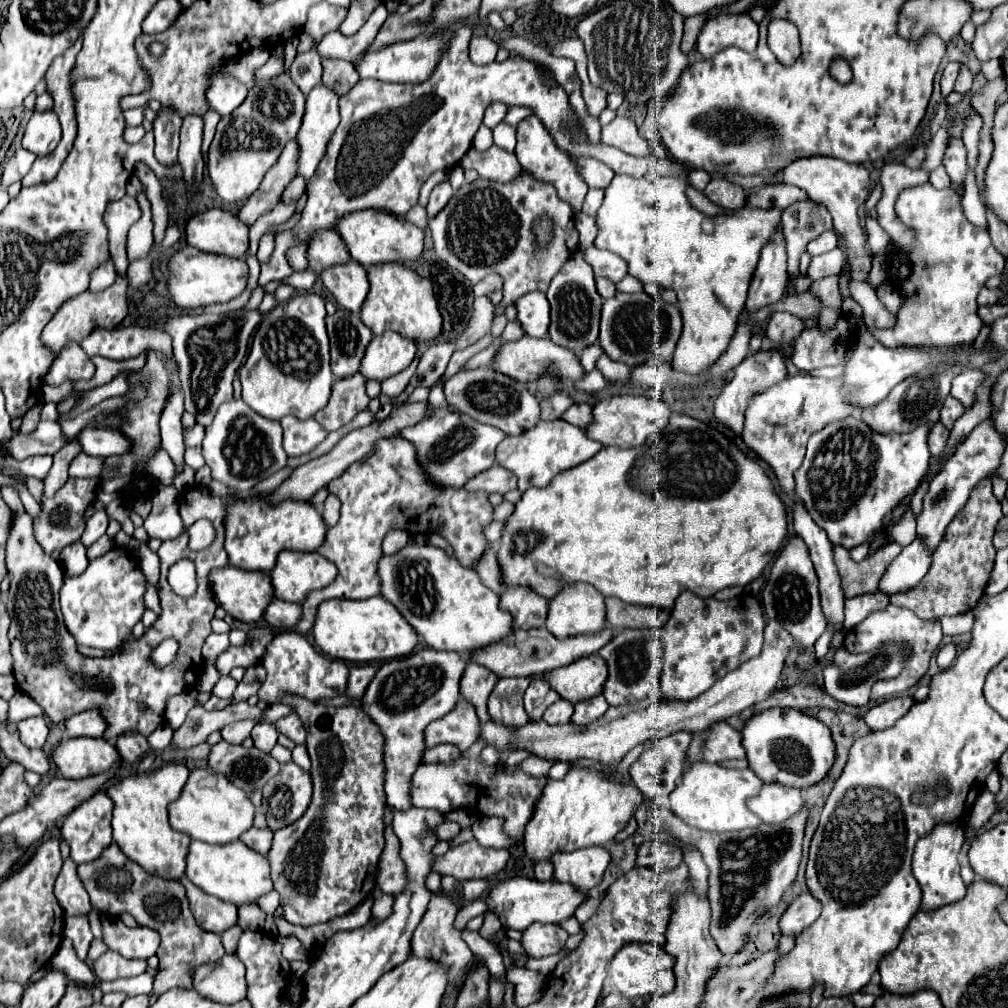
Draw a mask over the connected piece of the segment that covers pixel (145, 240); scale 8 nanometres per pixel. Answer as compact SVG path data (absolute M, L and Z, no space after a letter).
M145 194L137 196L137 202L141 206L143 216L131 226L127 234L127 258L129 264L135 260L143 260L153 244L153 222L151 222L151 210L149 210L149 200Z

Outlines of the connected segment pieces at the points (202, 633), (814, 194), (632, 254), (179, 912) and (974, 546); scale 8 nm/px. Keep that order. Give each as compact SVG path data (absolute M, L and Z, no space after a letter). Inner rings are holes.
M193 486L179 498L179 514L183 518L185 532L173 540L165 540L159 548L161 558L161 616L153 624L153 628L145 630L145 636L141 640L129 640L119 648L119 652L111 658L83 658L77 652L75 638L67 632L61 608L59 608L59 588L63 584L63 568L57 560L47 556L41 546L33 538L33 520L31 516L21 510L15 514L13 522L13 538L7 542L7 568L11 572L11 588L7 594L7 612L11 616L11 628L9 628L9 640L11 640L11 654L13 654L13 676L19 684L19 688L29 694L37 704L43 706L47 718L53 724L59 724L61 720L67 720L73 714L97 708L105 716L109 728L105 732L107 740L113 740L115 736L137 730L143 736L149 736L157 724L163 722L163 710L169 696L181 694L187 688L195 686L195 676L203 670L203 656L201 646L203 640L211 634L211 620L215 614L215 600L209 590L207 574L213 568L223 568L229 564L227 552L223 548L223 498L211 494L203 486ZM199 518L211 520L215 528L215 540L209 548L193 552L189 550L189 534L187 528L197 522ZM187 558L195 564L197 570L197 592L189 598L177 596L169 582L167 572L169 568L181 560ZM175 638L179 640L177 656L171 664L165 668L159 668L151 660L151 652L165 640ZM139 698L143 704L147 704L147 710L139 708Z
M811 156L803 160L795 160L783 170L783 182L803 188L811 200L825 204L829 214L833 216L835 232L839 232L847 240L847 260L853 266L851 276L857 280L867 280L867 272L871 268L871 254L865 248L865 234L859 226L857 208L867 200L871 192L871 176L869 170L861 164L847 164L843 160L835 160L829 156Z
M649 172L643 178L623 174L615 176L605 190L603 204L597 212L599 236L595 238L595 246L619 254L627 262L629 274L639 278L643 284L655 282L661 288L671 288L677 292L677 304L683 316L683 334L677 342L673 366L685 374L703 374L707 372L707 366L727 350L731 334L735 332L735 320L743 312L761 250L781 226L781 216L783 210L779 208L753 206L739 208L731 214L707 216L689 204L681 178L659 176L657 172Z
M115 842L105 848L97 860L89 864L79 864L77 872L91 898L91 904L99 912L111 916L121 916L123 912L129 912L139 926L153 928L161 934L161 946L157 952L161 960L161 972L155 978L155 994L163 994L175 986L191 988L191 970L201 962L215 962L225 954L221 946L221 936L207 932L195 924L195 918L191 916L185 898L185 888L177 880L149 874L139 864L131 862Z
M985 478L983 482L979 482L975 492L971 492L971 500L967 502L967 506L949 524L945 538L935 550L931 570L915 588L891 596L891 604L909 608L923 620L937 620L941 616L955 616L973 610L983 596L995 564L997 550L993 546L993 534L1001 516L1001 504L991 490L991 478Z

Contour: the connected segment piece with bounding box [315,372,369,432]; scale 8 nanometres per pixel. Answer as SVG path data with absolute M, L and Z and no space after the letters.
M357 372L349 380L339 380L333 384L331 398L325 408L315 414L315 420L323 424L329 432L349 424L357 412L367 408L369 396L365 394L365 378Z

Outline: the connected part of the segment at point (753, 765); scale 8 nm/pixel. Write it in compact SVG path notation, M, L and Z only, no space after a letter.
M767 708L753 714L741 730L743 748L747 752L749 768L763 782L779 782L793 788L807 788L823 780L833 764L835 744L829 728L823 722L795 710L795 708Z

